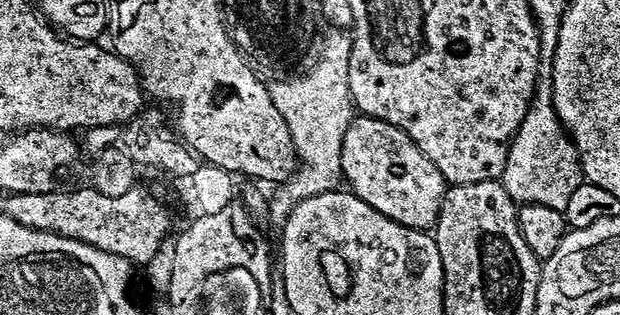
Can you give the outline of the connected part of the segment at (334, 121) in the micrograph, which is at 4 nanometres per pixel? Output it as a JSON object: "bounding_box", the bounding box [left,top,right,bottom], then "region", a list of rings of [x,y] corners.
{"bounding_box":[268,34,355,224],"region":[[[333,34],[333,38],[329,38],[329,46],[325,46],[325,58],[321,58],[321,66],[313,70],[313,78],[309,78],[309,82],[273,86],[271,100],[275,108],[279,108],[279,116],[287,120],[299,163],[294,174],[280,183],[278,190],[281,191],[277,198],[268,199],[268,217],[274,218],[277,224],[284,224],[295,204],[328,190],[336,190],[342,181],[343,136],[347,136],[347,128],[355,117],[353,98],[349,95],[349,73],[345,70],[345,58],[351,60],[352,47],[352,35],[341,38],[341,34]]]}

